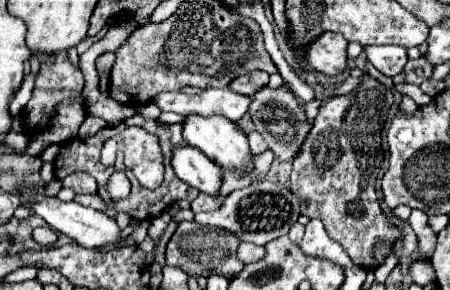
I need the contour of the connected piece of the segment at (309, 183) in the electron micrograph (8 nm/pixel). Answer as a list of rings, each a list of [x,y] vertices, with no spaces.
[[[366,78],[356,90],[354,96],[334,96],[326,100],[314,120],[314,126],[302,144],[302,150],[294,158],[294,168],[290,174],[290,190],[300,200],[300,214],[308,218],[320,218],[328,236],[336,240],[350,256],[350,260],[366,270],[372,266],[382,266],[384,260],[376,260],[376,244],[382,240],[390,240],[392,244],[402,238],[402,228],[394,226],[390,218],[380,210],[380,200],[376,196],[376,180],[382,174],[382,140],[380,132],[386,124],[388,110],[394,104],[394,94],[382,82],[374,78]]]

